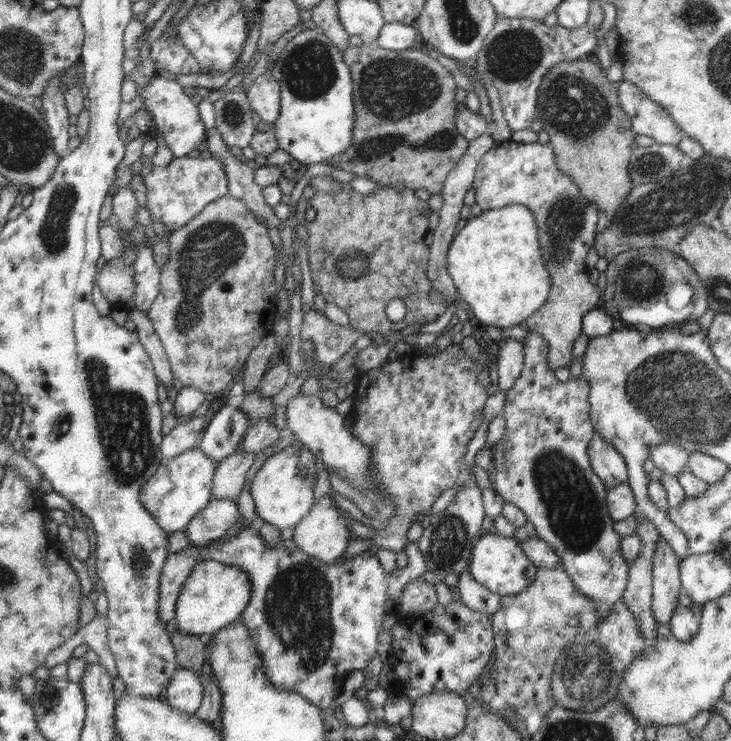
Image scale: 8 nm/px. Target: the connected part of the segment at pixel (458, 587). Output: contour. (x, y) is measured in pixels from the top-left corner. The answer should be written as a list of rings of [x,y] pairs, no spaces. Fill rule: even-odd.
[[[468,568],[462,570],[458,582],[453,588],[459,600],[466,607],[482,611],[483,613],[490,613],[491,615],[501,609],[502,596],[495,592],[490,592],[484,585],[480,584],[470,575]]]

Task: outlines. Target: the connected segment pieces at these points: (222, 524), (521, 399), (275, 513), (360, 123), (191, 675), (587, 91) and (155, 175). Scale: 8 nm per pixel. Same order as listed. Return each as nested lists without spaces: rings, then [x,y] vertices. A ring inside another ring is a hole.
[[[212,499],[192,518],[185,529],[189,545],[205,546],[216,542],[241,520],[238,504],[232,499]]]
[[[528,331],[522,344],[525,365],[505,395],[502,415],[506,432],[499,443],[490,447],[496,476],[494,490],[504,501],[522,510],[528,524],[534,525],[534,535],[552,546],[575,589],[587,596],[597,606],[600,618],[604,618],[613,610],[614,603],[623,597],[629,566],[622,557],[622,537],[614,531],[614,519],[608,513],[607,489],[592,470],[588,456],[588,443],[595,431],[590,418],[588,381],[582,375],[566,383],[559,381],[548,366],[549,346],[537,332]]]
[[[295,440],[290,446],[285,447],[264,461],[261,468],[255,473],[251,482],[250,491],[256,514],[264,523],[271,524],[279,531],[296,527],[312,510],[314,506],[314,487],[316,483],[316,458],[301,442]],[[296,468],[308,468],[308,476],[298,477]]]
[[[348,44],[343,58],[352,74],[354,87],[354,142],[346,152],[334,156],[324,164],[353,172],[357,177],[369,178],[384,187],[395,187],[402,182],[414,190],[424,188],[431,194],[441,193],[448,173],[467,152],[470,142],[457,131],[454,124],[457,86],[453,75],[437,59],[430,58],[422,46],[394,51],[376,44]]]
[[[178,668],[166,688],[166,701],[179,712],[195,714],[201,705],[204,689],[198,673]]]
[[[590,57],[560,62],[555,67],[550,67],[538,88],[536,119],[542,122],[542,130],[548,133],[552,156],[558,168],[573,179],[582,194],[592,201],[599,211],[606,212],[610,220],[618,209],[621,210],[624,199],[634,186],[628,176],[628,164],[636,145],[635,134],[631,131],[632,123],[618,100],[618,88],[606,75],[600,64]]]
[[[176,158],[168,166],[144,165],[141,171],[146,187],[142,207],[148,209],[153,222],[162,222],[165,229],[175,231],[193,219],[202,209],[218,198],[228,195],[228,179],[223,165],[216,158]]]

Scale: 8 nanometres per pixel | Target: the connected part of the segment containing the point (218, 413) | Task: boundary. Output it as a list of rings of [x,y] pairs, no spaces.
[[[232,402],[215,408],[209,415],[198,448],[214,462],[220,462],[238,450],[249,426],[247,414]]]

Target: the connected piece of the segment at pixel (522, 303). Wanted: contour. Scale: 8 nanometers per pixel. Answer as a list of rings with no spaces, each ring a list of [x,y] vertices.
[[[508,204],[472,216],[461,224],[454,235],[447,252],[446,268],[460,297],[470,306],[474,318],[482,325],[496,326],[496,328],[520,325],[520,322],[524,322],[548,299],[551,276],[544,266],[538,233],[535,214],[532,214],[527,206]]]

